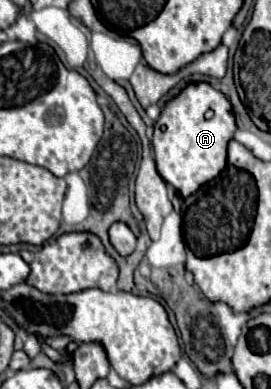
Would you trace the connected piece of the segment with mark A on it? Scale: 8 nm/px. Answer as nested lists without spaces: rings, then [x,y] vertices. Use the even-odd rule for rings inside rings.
[[[208,83],[188,85],[178,97],[168,101],[160,119],[154,125],[154,159],[160,177],[172,185],[178,195],[190,197],[204,183],[218,177],[226,167],[226,147],[234,137],[236,121],[230,101]],[[206,111],[212,111],[212,119],[206,119]]]

